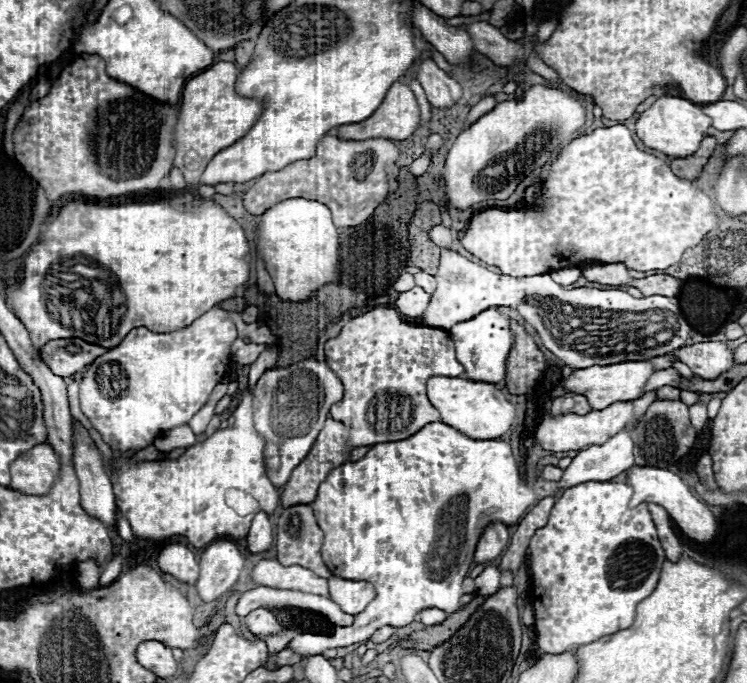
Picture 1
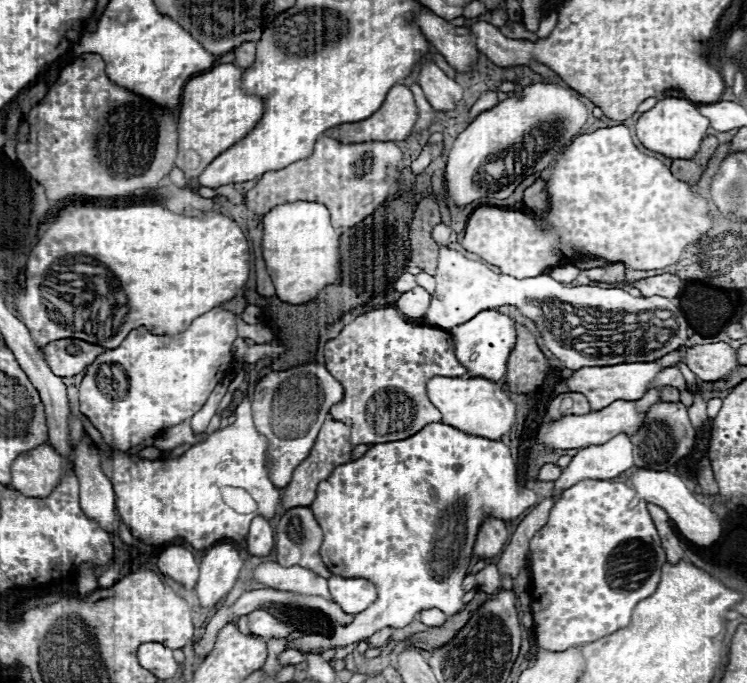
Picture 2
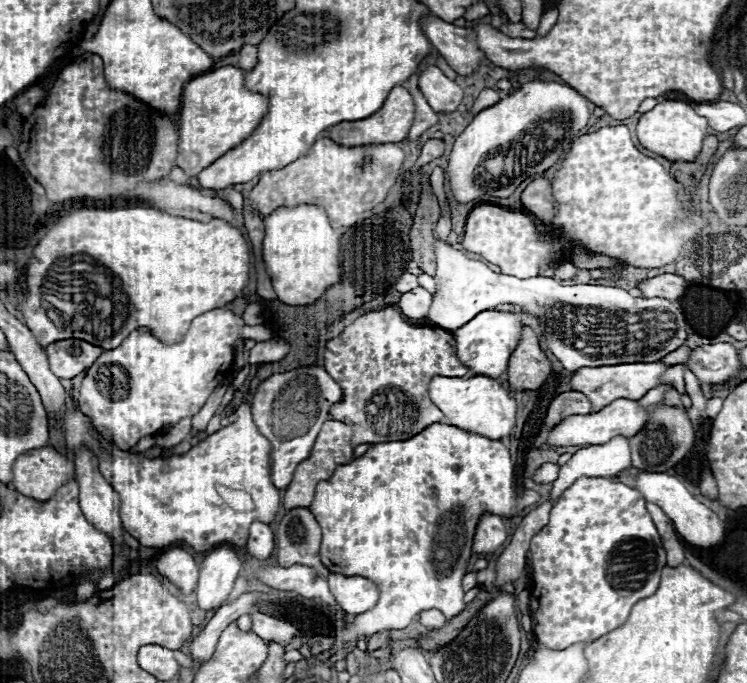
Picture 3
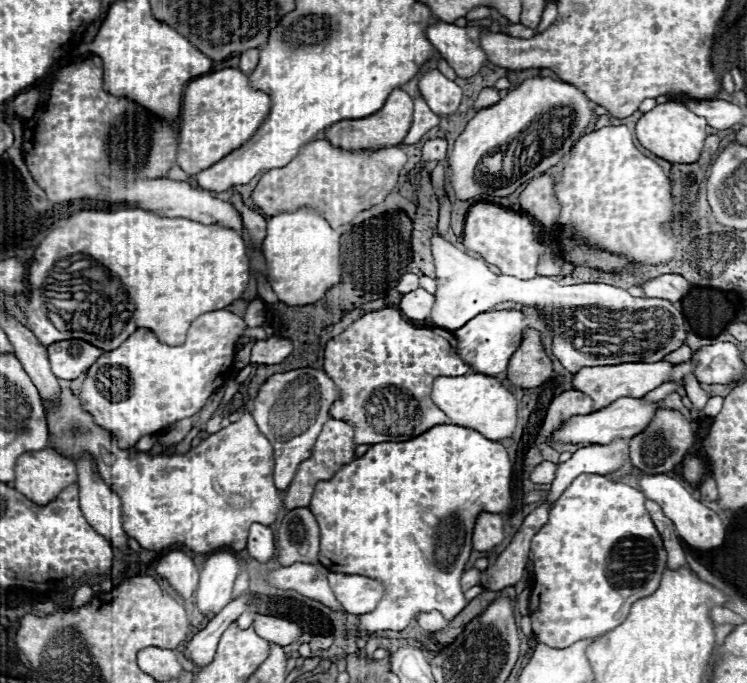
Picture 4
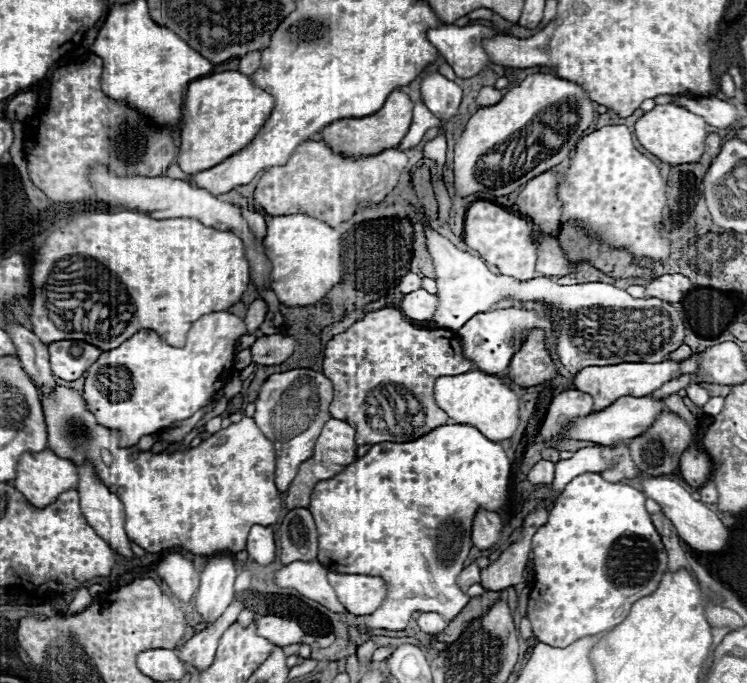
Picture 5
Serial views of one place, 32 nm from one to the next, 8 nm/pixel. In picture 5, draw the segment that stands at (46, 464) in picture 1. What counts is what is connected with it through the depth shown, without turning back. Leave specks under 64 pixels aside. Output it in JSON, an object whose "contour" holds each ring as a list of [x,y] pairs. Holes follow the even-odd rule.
{"contour":[[[48,448],[20,456],[14,488],[36,508],[46,508],[68,488],[78,488],[78,468]]]}

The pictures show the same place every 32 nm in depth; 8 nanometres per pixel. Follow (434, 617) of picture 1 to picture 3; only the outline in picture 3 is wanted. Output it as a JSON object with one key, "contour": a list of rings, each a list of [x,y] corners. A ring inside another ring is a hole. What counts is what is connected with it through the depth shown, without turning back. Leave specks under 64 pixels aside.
{"contour":[[[438,610],[422,612],[422,614],[418,616],[418,620],[420,620],[420,624],[426,626],[428,630],[430,630],[430,628],[444,628],[446,622],[448,622],[448,620],[442,616],[442,612],[438,612]]]}

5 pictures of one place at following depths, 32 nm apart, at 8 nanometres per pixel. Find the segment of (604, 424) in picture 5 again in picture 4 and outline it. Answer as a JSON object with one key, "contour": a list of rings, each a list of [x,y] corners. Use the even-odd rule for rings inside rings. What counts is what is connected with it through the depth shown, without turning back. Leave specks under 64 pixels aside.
{"contour":[[[618,398],[614,404],[586,414],[586,416],[572,416],[570,420],[566,420],[566,424],[562,424],[562,428],[558,432],[554,432],[554,436],[550,436],[550,442],[562,444],[562,442],[590,442],[590,444],[610,444],[616,438],[624,438],[630,440],[634,436],[638,436],[638,432],[644,432],[646,426],[652,422],[654,414],[662,408],[662,404],[658,402],[646,402],[642,398]]]}

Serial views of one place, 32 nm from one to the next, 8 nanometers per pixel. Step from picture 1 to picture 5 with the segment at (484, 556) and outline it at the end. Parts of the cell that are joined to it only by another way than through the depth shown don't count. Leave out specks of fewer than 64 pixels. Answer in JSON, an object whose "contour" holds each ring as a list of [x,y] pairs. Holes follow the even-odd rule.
{"contour":[[[478,508],[472,524],[472,542],[480,550],[488,550],[500,540],[500,530],[502,530],[502,520],[496,512]]]}

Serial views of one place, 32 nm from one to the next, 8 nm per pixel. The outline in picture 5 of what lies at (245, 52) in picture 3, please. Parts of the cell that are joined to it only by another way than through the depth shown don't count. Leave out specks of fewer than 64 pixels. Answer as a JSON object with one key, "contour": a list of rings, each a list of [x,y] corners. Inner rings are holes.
{"contour":[[[250,52],[250,56],[244,56],[240,60],[240,72],[244,76],[252,76],[260,66],[260,52]]]}

